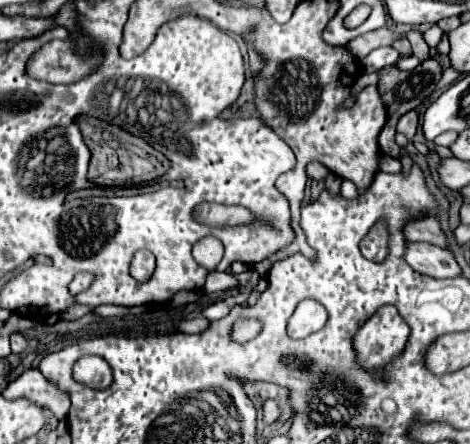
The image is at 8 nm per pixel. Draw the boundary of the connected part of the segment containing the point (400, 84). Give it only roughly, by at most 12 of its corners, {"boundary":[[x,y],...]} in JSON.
{"boundary":[[433,58],[415,70],[383,68],[379,80],[387,122],[383,154],[399,158],[397,120],[423,104],[441,78]]}

